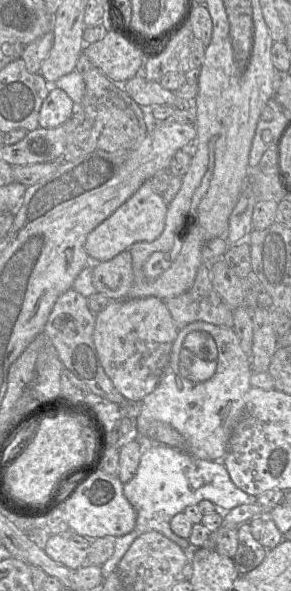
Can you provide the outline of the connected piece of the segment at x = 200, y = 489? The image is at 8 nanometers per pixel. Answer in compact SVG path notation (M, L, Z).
M139 433L137 441L142 447L140 463L135 476L123 485L123 492L136 510L137 518L134 530L139 535L149 531L157 531L191 554L193 547L189 543L189 538L184 539L177 536L170 527L170 521L176 514L183 512L188 506L197 505L202 500L210 500L224 510L231 510L242 504L256 502L255 496L245 493L234 484L222 461L198 459L182 449L153 442L148 437L139 435Z

